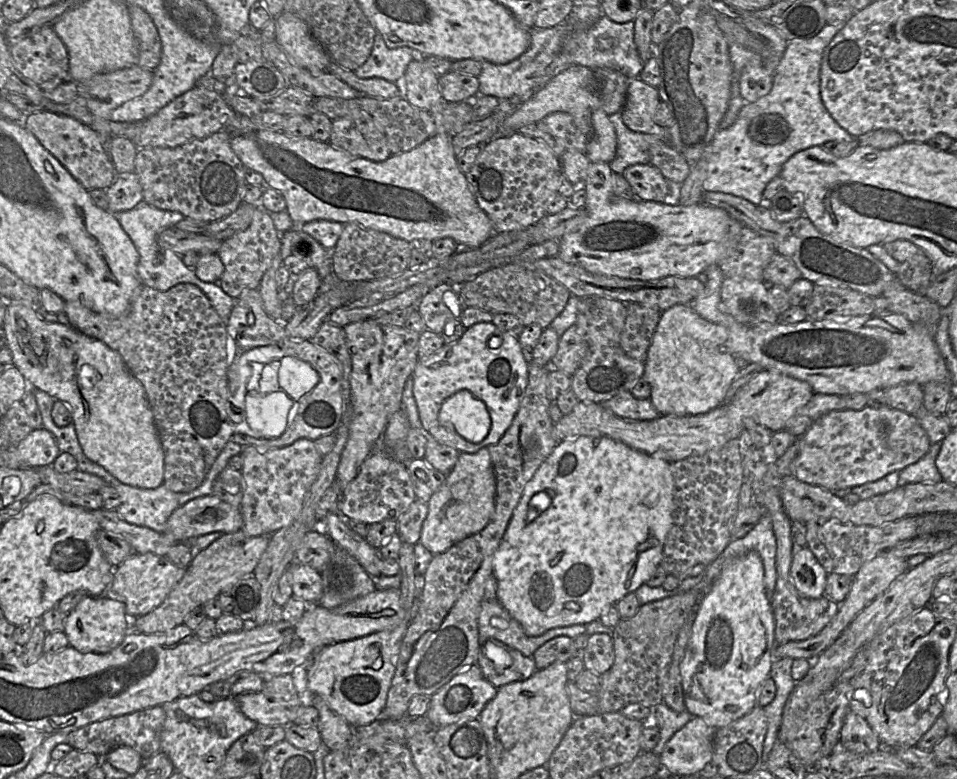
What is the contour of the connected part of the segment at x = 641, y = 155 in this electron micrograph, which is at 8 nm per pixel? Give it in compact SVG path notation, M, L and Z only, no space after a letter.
M619 113L610 115L616 135L617 150L615 158L609 163L615 174L635 164L650 163L650 147L656 142L667 141L666 129L655 124L652 133L640 133L630 130Z

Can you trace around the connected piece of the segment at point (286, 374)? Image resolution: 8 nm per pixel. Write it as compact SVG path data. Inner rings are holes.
M285 356L280 360L278 383L280 391L292 400L299 400L319 382L318 372L308 363Z

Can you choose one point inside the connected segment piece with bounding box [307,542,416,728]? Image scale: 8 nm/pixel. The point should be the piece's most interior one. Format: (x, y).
(354, 676)

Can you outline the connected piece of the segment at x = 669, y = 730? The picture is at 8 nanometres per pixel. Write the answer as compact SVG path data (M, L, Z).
M664 702L651 707L651 711L655 714L656 727L660 732L659 741L651 752L659 756L671 737L694 718L694 716L686 709L682 712L675 712Z

